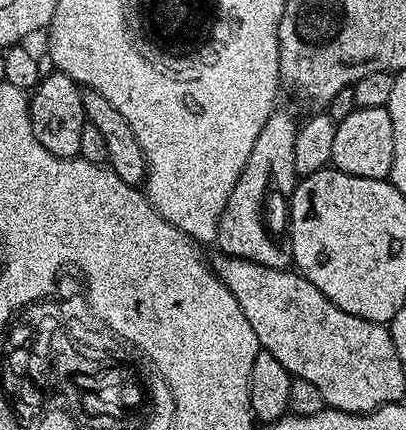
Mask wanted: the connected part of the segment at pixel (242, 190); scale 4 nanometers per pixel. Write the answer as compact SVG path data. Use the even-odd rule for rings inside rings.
M282 108L274 109L264 128L260 128L260 136L256 136L256 144L252 144L248 164L244 164L244 172L240 172L240 180L236 180L236 188L232 188L228 204L224 204L224 212L220 212L216 246L221 253L233 258L252 260L256 264L264 264L277 270L285 270L291 265L291 255L274 243L274 238L262 219L262 201L266 198L266 189L269 188L274 174L294 174L296 160L292 152L296 148L298 128L299 123L294 122L293 116Z

